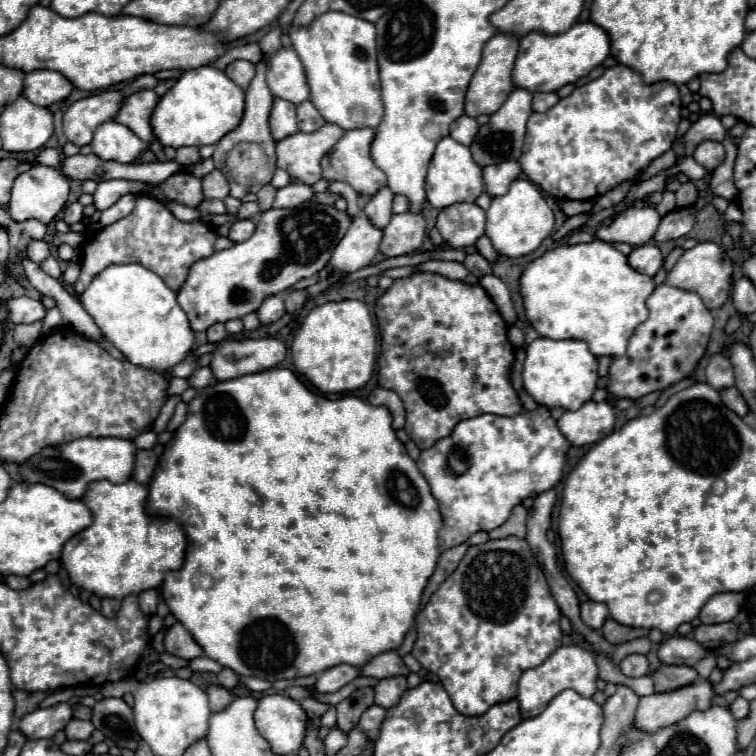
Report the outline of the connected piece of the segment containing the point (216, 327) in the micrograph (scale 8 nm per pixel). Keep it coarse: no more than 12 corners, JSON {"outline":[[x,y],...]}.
{"outline":[[224,324],[206,330],[208,342],[218,344],[228,336]]}

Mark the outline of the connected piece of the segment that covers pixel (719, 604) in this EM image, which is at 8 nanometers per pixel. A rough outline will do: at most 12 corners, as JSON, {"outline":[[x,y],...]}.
{"outline":[[744,592],[710,598],[698,616],[702,624],[730,622],[744,604]]}

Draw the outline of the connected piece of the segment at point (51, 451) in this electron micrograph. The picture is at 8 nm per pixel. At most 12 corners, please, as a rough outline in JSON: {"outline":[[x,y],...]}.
{"outline":[[78,438],[20,464],[24,482],[82,498],[96,480],[128,482],[136,446]]}

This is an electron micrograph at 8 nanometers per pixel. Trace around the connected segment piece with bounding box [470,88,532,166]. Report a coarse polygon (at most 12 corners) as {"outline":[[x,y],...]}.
{"outline":[[516,88],[470,146],[480,166],[518,160],[532,94]]}

